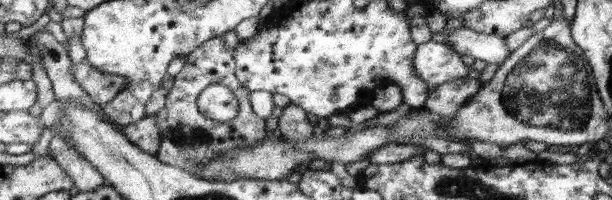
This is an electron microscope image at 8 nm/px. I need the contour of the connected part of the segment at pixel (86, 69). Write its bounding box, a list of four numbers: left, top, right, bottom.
[71,60,127,106]

